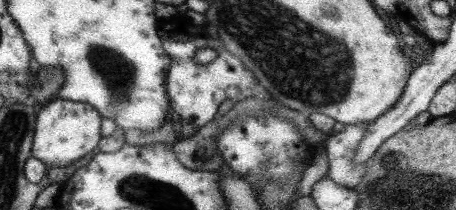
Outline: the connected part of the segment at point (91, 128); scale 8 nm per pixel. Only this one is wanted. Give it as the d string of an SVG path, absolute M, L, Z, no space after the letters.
M55 98L39 106L32 137L30 155L39 159L47 168L61 167L79 160L98 144L101 117L87 103L71 102Z

